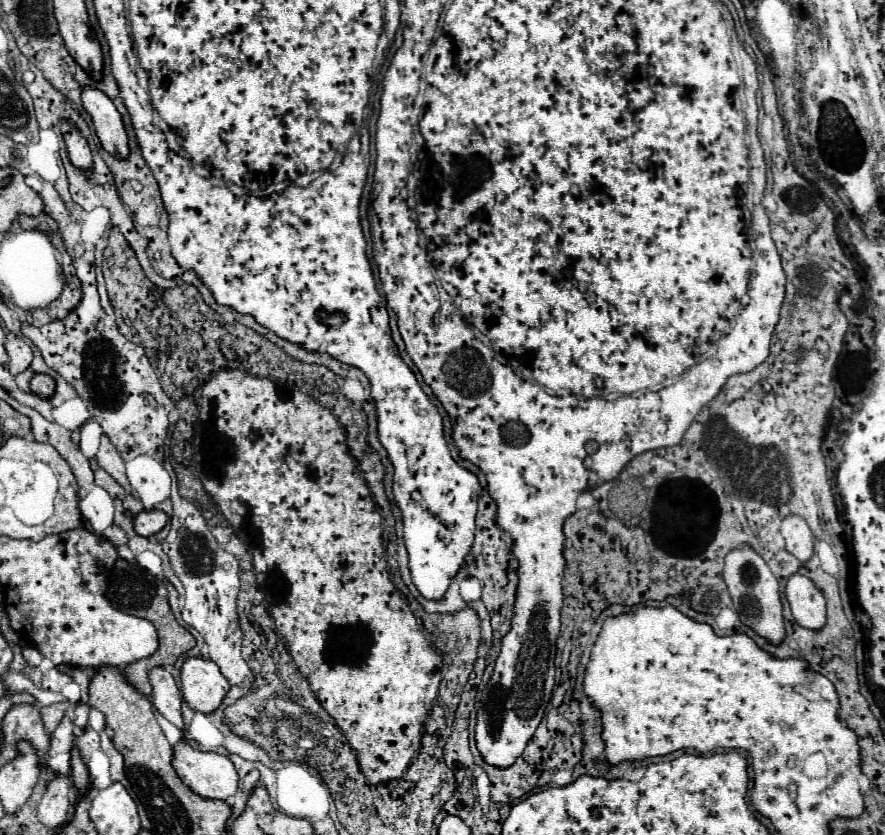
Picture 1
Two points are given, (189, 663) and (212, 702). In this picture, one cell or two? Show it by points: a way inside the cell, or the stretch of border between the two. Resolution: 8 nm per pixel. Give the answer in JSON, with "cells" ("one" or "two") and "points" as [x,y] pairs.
{"cells":"one","points":[[203,688]]}

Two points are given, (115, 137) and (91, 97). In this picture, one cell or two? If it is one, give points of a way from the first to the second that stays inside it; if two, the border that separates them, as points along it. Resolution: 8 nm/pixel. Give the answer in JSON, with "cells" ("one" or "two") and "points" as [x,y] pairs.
{"cells":"one","points":[[113,116]]}

